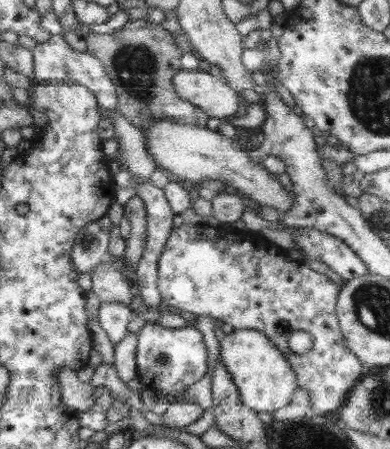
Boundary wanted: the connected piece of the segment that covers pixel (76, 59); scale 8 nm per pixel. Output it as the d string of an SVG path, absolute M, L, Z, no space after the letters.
M63 34L52 35L49 40L37 43L32 50L34 53L35 82L73 81L96 93L100 107L107 116L116 110L118 111L119 97L117 87L113 83L112 77L109 76L108 70L105 69L101 58L95 57L87 50L81 52L73 49L67 43L67 39Z

